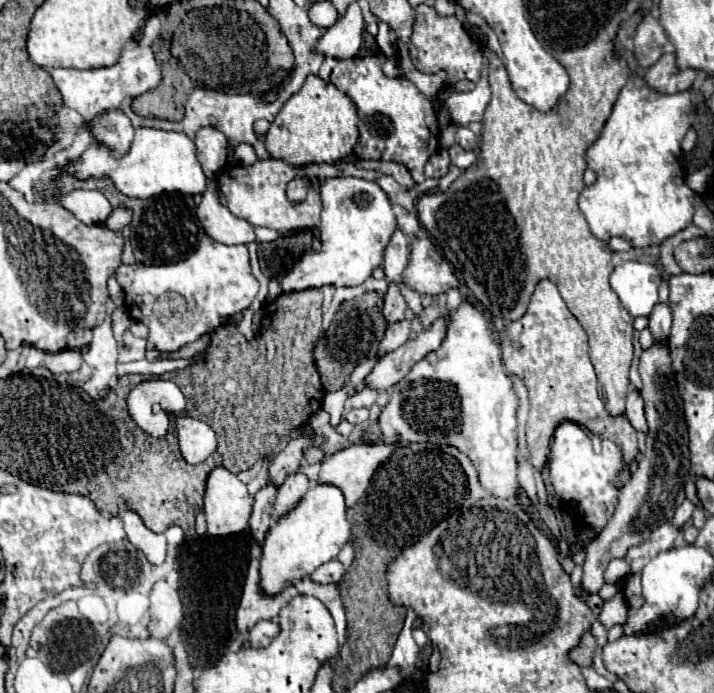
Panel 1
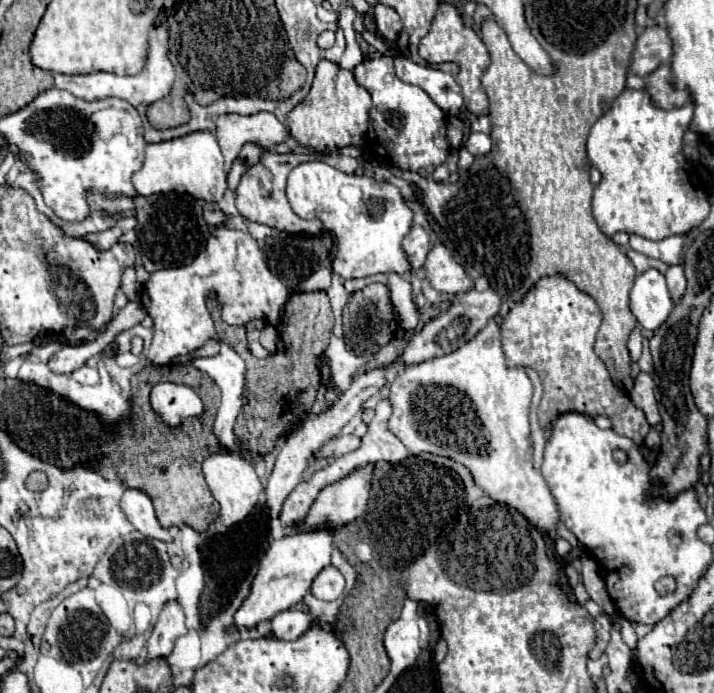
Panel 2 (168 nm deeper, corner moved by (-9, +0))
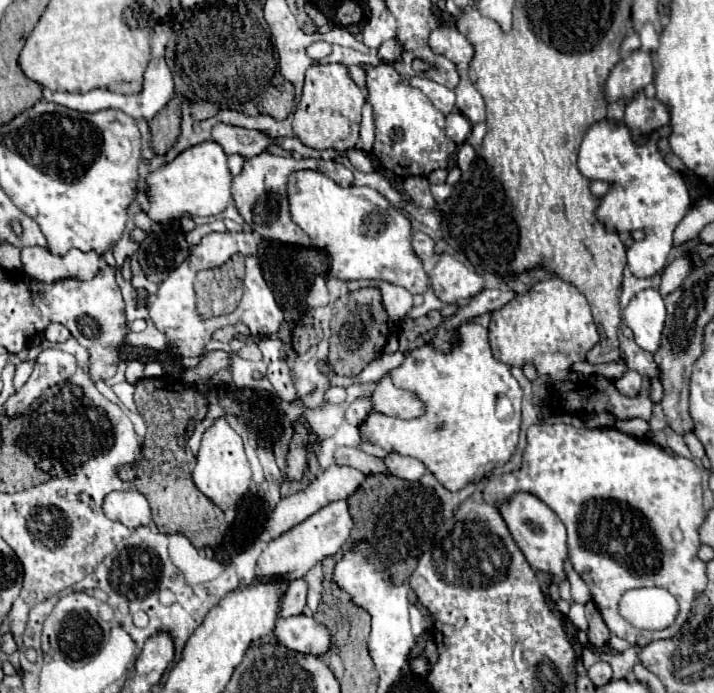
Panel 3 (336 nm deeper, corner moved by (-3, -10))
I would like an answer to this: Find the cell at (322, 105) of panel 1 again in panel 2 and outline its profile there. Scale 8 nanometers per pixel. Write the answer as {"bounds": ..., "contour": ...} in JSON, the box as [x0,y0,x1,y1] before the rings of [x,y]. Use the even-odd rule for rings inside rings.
{"bounds":[287,61,371,153],"contour":[[[321,61],[309,95],[287,115],[289,135],[303,147],[315,153],[329,153],[343,147],[361,147],[369,127],[371,95],[355,83],[351,71],[341,69],[331,61]]]}

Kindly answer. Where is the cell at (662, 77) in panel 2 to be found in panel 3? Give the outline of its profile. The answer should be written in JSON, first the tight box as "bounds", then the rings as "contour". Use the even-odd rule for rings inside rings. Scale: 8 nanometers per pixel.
{"bounds":[625,93,669,143],"contour":[[[637,93],[625,107],[625,127],[635,143],[645,143],[647,135],[669,124],[667,107],[656,98]]]}

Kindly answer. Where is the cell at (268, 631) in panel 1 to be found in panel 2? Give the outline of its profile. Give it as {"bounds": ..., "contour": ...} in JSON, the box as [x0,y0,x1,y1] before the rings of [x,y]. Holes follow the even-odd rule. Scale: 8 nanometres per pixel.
{"bounds":[271,611,315,641],"contour":[[[281,611],[271,619],[273,637],[293,641],[299,635],[303,635],[311,625],[315,617],[307,611]]]}

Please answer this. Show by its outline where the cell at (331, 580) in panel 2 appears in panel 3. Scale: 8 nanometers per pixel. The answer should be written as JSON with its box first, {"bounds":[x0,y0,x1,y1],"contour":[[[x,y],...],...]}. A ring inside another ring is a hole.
{"bounds":[279,579,307,617],"contour":[[[303,579],[291,581],[291,587],[287,587],[287,595],[283,595],[279,617],[301,615],[305,609],[305,597],[307,597],[307,583]]]}

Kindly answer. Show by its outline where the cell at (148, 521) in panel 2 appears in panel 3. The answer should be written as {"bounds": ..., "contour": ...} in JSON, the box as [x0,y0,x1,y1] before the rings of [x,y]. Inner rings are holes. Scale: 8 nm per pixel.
{"bounds":[103,491,151,529],"contour":[[[111,491],[103,501],[103,513],[131,529],[151,523],[147,499],[139,491]]]}

